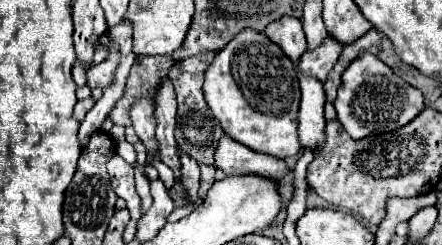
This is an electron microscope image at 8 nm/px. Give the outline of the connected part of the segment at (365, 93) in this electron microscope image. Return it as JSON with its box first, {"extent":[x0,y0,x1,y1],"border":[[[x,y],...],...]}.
{"extent":[333,53,425,139],"border":[[[373,53],[359,55],[345,69],[341,87],[333,105],[337,109],[337,117],[341,125],[353,139],[363,139],[367,135],[395,131],[401,125],[407,125],[409,121],[413,121],[425,107],[423,93],[419,89],[413,89],[409,83],[405,83],[399,75],[391,71],[391,67],[387,67]]]}

